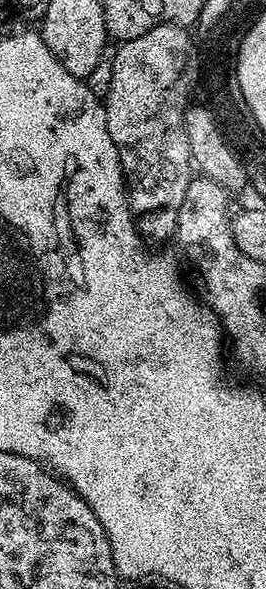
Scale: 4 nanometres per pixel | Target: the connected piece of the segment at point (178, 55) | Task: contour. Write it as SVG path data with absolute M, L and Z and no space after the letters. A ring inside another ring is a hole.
M162 22L149 32L122 43L118 47L120 50L111 58L113 80L109 84L105 99L107 127L121 160L127 187L127 205L131 207L140 238L147 244L163 242L170 234L172 237L176 233L181 200L185 200L185 192L193 177L189 136L186 135L182 113L187 92L191 88L192 75L195 74L192 49L196 39L187 34L190 33L182 26L176 26L173 22Z

